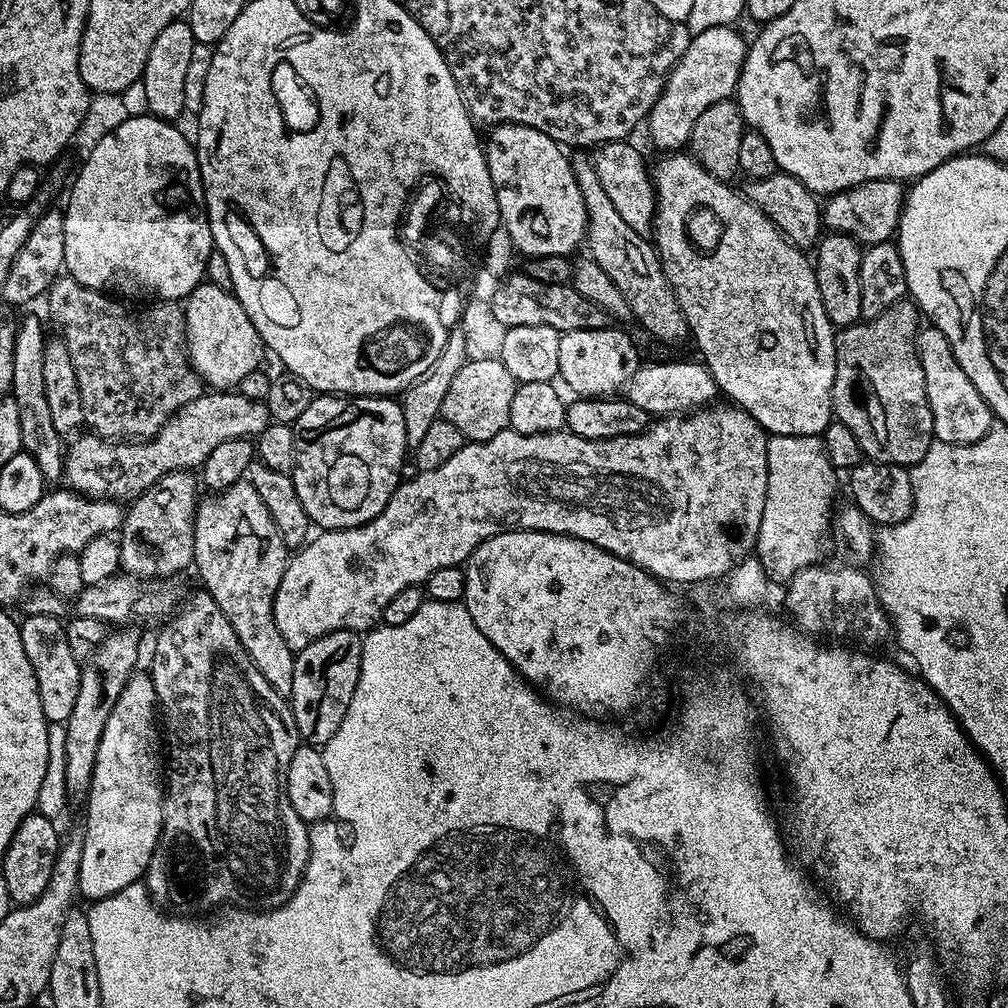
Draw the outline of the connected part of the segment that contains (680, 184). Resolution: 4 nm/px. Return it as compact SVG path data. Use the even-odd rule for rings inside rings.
M664 154L657 164L654 164L652 182L656 186L656 218L654 221L654 247L656 255L660 257L660 265L668 279L668 285L674 290L678 306L684 315L684 321L688 323L688 330L691 339L696 339L700 347L702 363L708 368L713 376L719 391L728 396L727 399L749 412L764 431L776 435L794 436L817 436L819 437L826 430L826 426L832 419L832 391L834 390L835 340L836 332L834 325L822 306L822 294L818 294L818 282L816 281L816 270L811 259L808 260L801 249L795 248L787 238L780 233L780 229L762 214L748 200L745 200L739 191L731 187L731 183L714 178L691 154Z

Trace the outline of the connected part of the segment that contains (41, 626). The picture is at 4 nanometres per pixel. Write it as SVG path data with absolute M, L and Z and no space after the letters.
M38 614L25 615L23 619L19 621L22 647L26 650L26 658L30 658L30 666L34 666L34 678L38 678L42 714L49 724L64 724L74 711L74 702L78 699L81 661L76 660L70 651L70 642L66 642L66 624L61 617Z

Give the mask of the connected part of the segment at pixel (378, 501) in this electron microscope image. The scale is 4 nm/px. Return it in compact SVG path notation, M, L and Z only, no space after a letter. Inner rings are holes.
M320 394L306 406L302 418L295 422L294 434L294 466L290 473L294 482L294 490L298 490L298 498L306 510L309 521L317 524L317 529L327 530L330 528L357 528L366 522L370 522L386 506L386 502L394 494L396 485L401 483L400 471L404 468L404 452L409 451L408 439L406 438L406 422L402 418L402 410L395 399L386 396L346 396L343 394Z

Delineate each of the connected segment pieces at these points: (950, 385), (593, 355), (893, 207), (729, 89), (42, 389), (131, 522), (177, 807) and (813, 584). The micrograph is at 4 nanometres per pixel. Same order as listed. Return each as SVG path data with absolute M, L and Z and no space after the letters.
M935 326L921 327L916 333L917 357L922 362L922 374L926 380L926 398L930 406L930 414L934 422L933 437L941 444L973 444L991 430L994 417L990 406L978 390L974 382L966 378L966 370L954 358L954 350L950 350L950 342Z
M609 326L606 328L591 328L590 330L570 330L561 335L558 342L558 370L559 379L564 380L563 387L576 392L577 397L585 396L616 396L623 389L624 385L630 382L634 370L638 370L642 363L640 352L636 344L623 332L623 327Z
M871 180L844 192L836 192L822 204L822 224L829 233L845 232L861 246L889 243L896 235L906 188L899 180Z
M714 26L710 30L695 33L679 62L669 72L664 81L664 89L654 102L652 112L648 115L646 129L660 150L680 150L692 139L694 122L714 102L729 99L738 86L738 78L742 74L744 59L748 53L746 40L736 33L732 26Z
M36 316L19 317L14 338L14 378L12 379L11 399L18 402L18 419L22 429L22 449L30 453L34 462L38 462L38 470L42 470L42 478L49 485L61 483L64 474L65 441L54 430L54 422L50 418L50 405L46 402L46 385L42 366L46 366L44 353L44 324Z
M191 471L168 472L162 478L158 478L158 482L154 482L154 486L150 486L141 496L137 496L135 500L127 505L124 513L124 523L118 529L118 539L120 541L120 566L121 569L129 576L137 578L176 578L179 572L184 572L193 567L194 564L194 518L196 517L196 505L198 503L198 495L196 496L196 484L198 488L198 480L196 480Z
M197 590L193 596L188 596L185 600L183 597L174 615L161 628L164 629L157 634L156 649L152 652L150 675L154 682L158 708L162 713L162 740L166 745L166 783L162 806L162 830L154 854L150 858L148 871L142 877L148 895L153 904L172 914L208 914L219 909L221 905L239 906L249 910L280 908L292 897L294 890L303 880L310 850L309 825L302 818L298 818L298 814L294 814L294 806L290 806L290 798L286 794L286 770L298 746L296 723L289 701L281 692L274 690L274 686L270 686L266 678L262 678L258 666L254 666L242 642L238 642L234 626L230 626L226 614L222 614L218 602L214 602L209 592Z
M824 563L810 565L787 582L784 604L788 607L791 623L813 638L831 638L856 646L880 644L887 636L889 639L890 621L876 597L873 577L852 564Z

